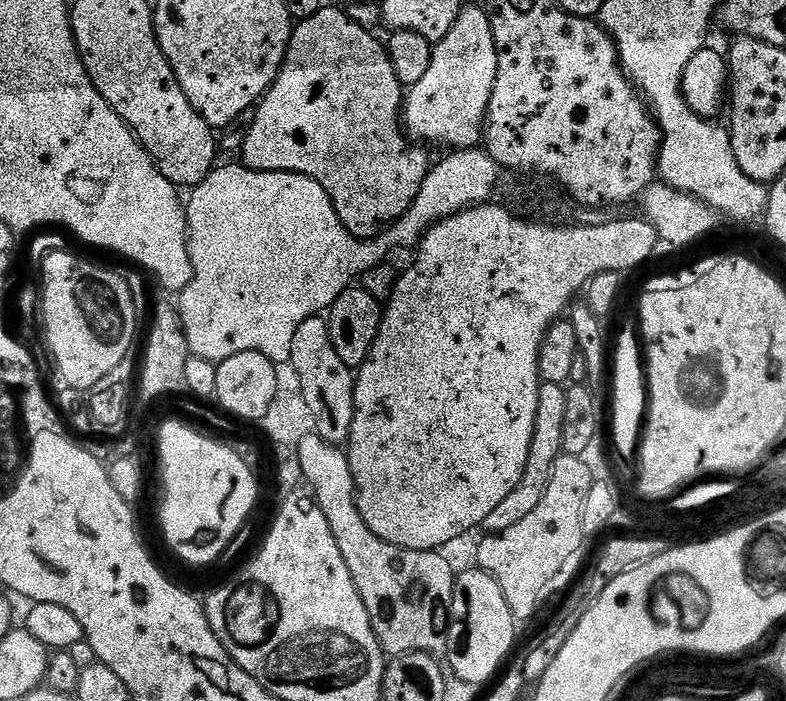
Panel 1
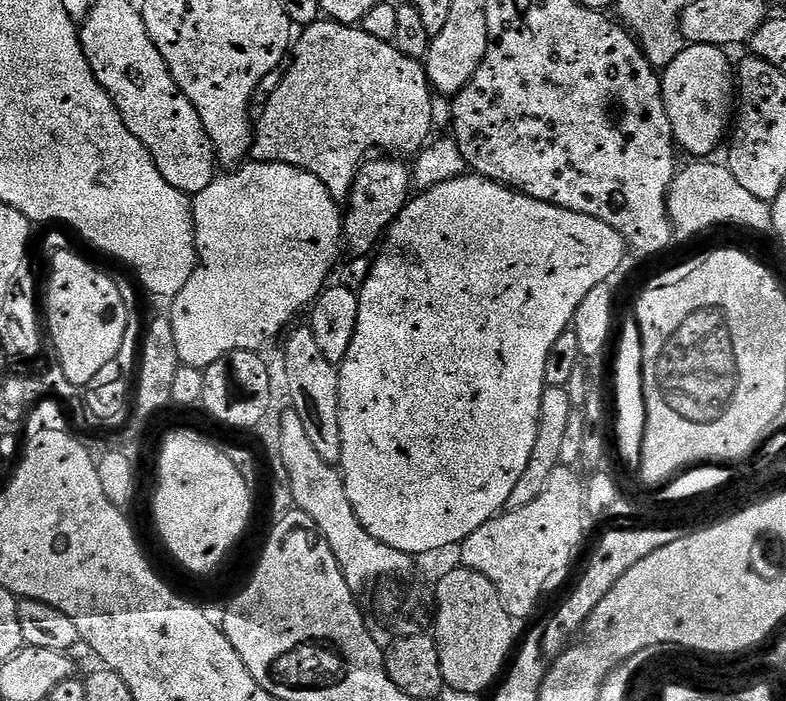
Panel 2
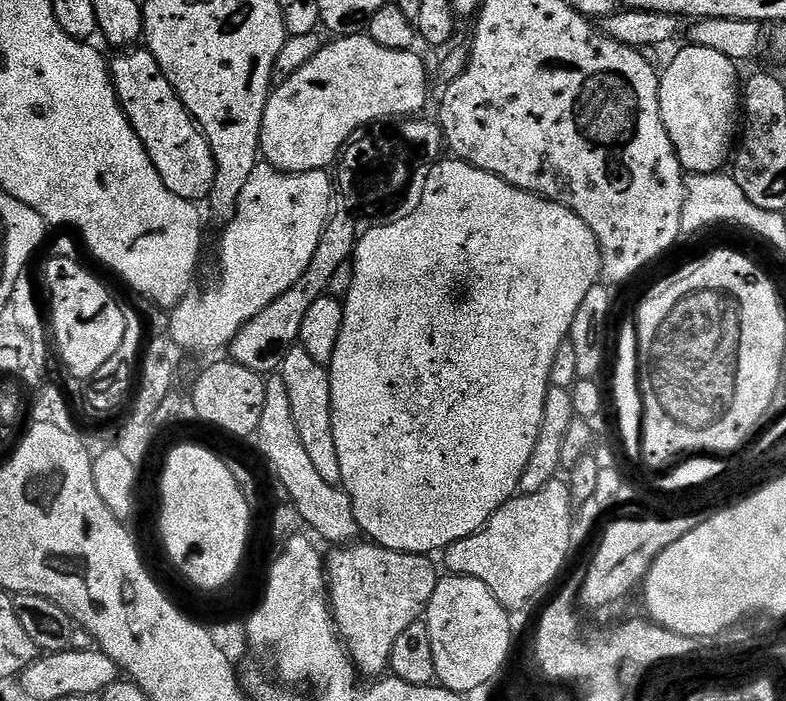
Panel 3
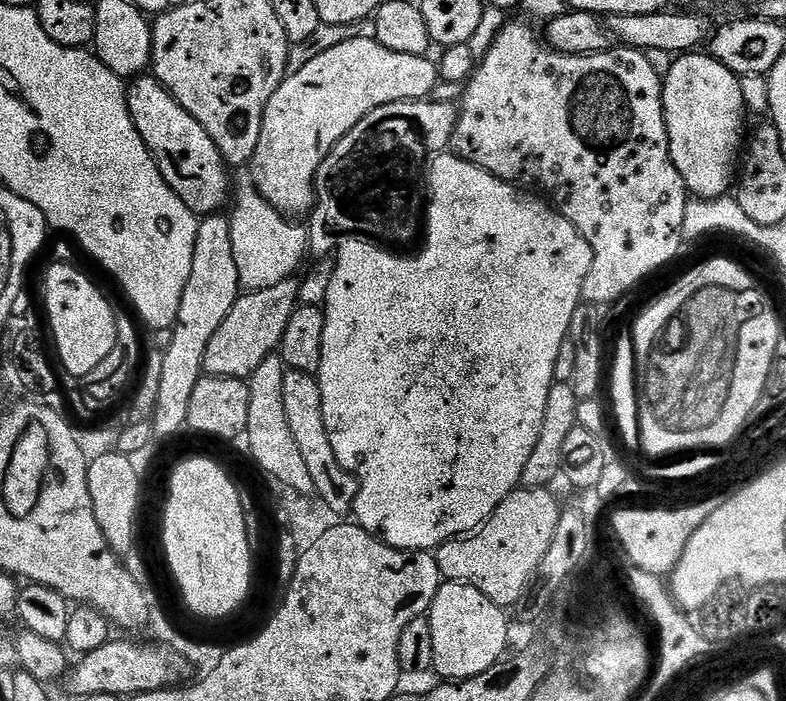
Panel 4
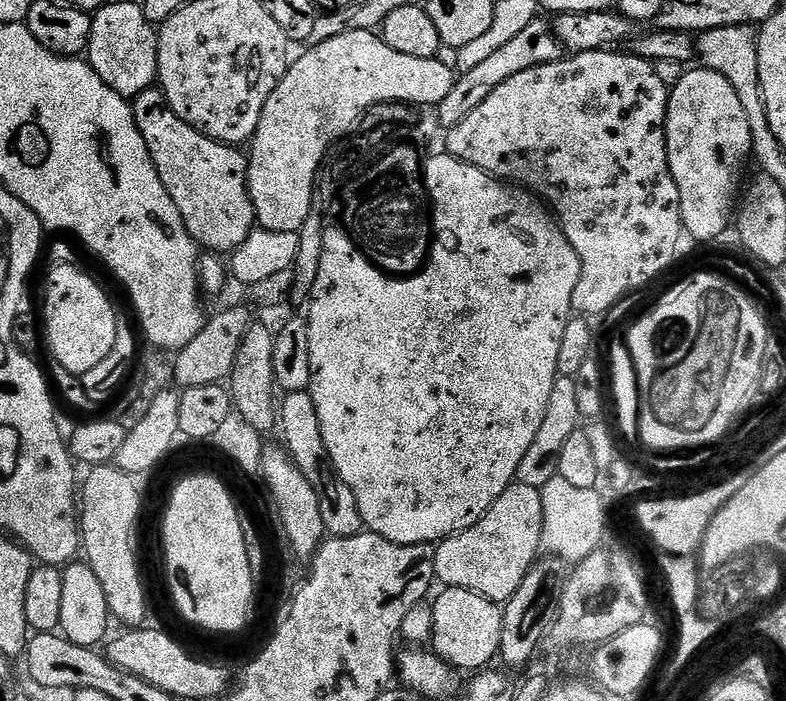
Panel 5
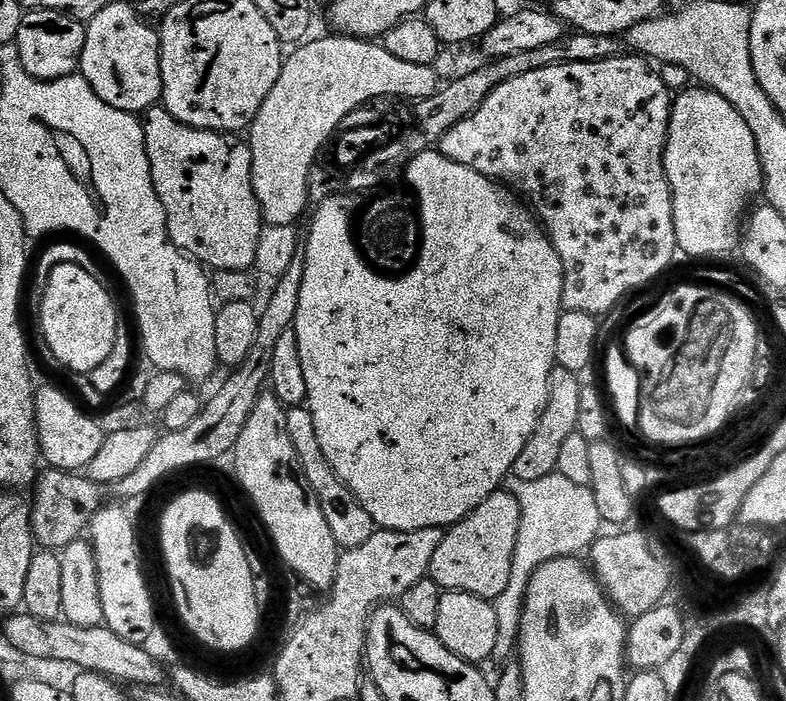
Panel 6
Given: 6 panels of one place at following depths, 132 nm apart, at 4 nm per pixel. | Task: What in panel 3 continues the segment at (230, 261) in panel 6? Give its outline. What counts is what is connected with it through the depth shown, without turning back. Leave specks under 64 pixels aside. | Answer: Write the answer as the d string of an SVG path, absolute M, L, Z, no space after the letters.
M136 46L111 57L110 71L122 110L134 126L142 146L146 146L146 154L150 154L158 174L162 174L162 182L166 182L178 198L193 202L207 201L216 177L212 148L174 86L170 86L166 74L162 74L162 66L158 66L147 47Z

